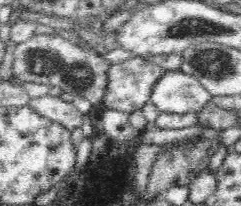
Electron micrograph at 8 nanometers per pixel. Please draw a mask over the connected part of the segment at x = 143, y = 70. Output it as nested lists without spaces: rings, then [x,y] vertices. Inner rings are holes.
[[[140,55],[108,69],[108,87],[98,109],[125,112],[141,110],[151,101],[154,85],[166,75],[159,65],[146,61]]]

